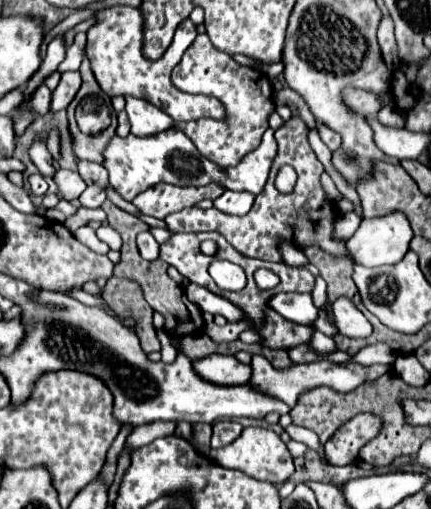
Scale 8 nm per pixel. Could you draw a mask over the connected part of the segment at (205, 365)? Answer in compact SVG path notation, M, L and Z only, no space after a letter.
M211 355L193 363L193 369L217 385L243 385L251 379L251 365L239 363L231 355Z

